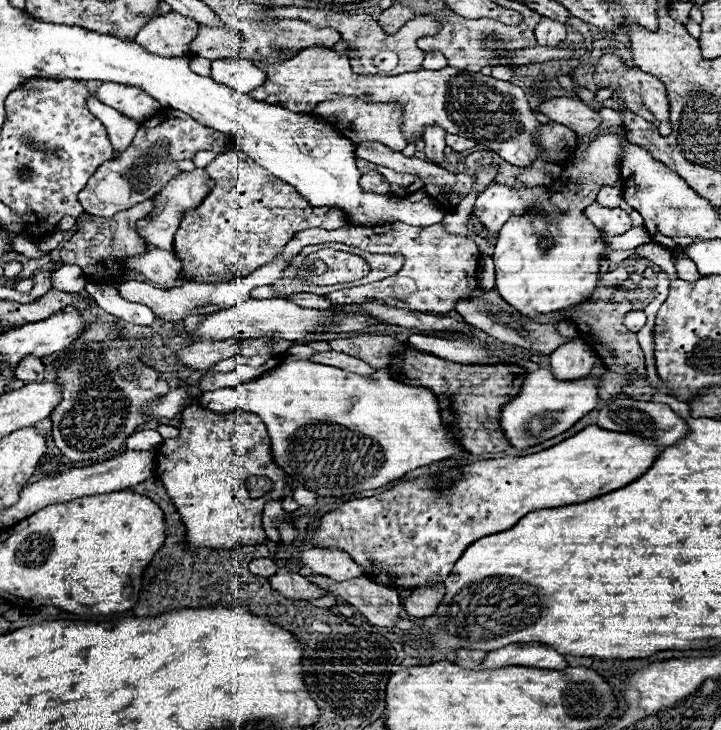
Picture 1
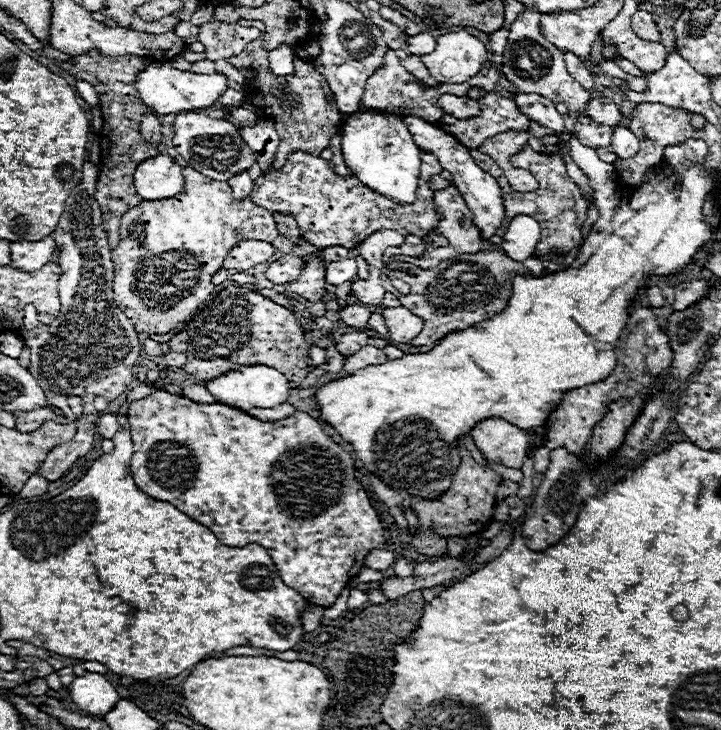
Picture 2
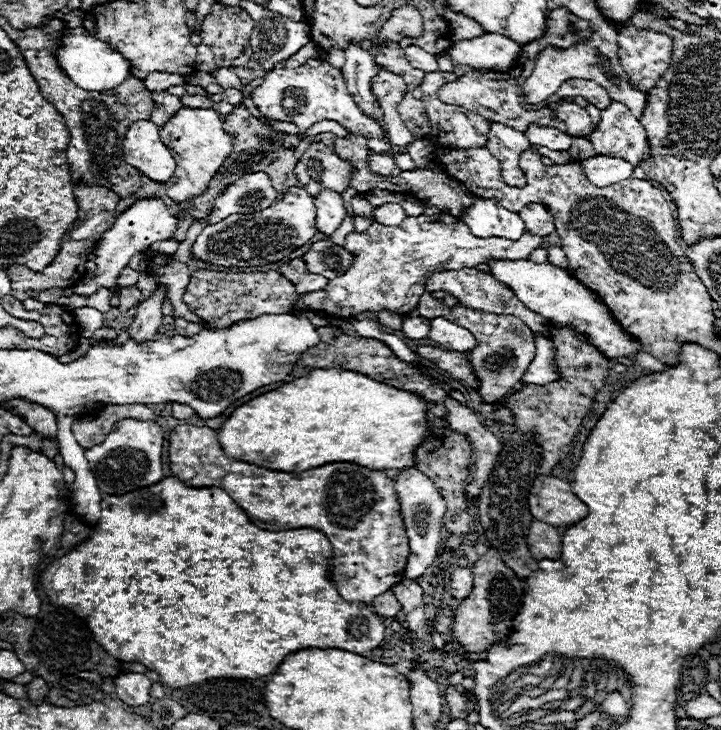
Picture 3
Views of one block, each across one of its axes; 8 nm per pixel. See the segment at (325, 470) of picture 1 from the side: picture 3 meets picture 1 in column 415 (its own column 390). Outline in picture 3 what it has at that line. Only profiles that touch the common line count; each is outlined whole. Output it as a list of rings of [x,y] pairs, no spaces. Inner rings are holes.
[[[316,368],[236,408],[218,430],[218,440],[230,458],[282,472],[302,472],[330,462],[354,462],[370,470],[404,470],[414,466],[414,450],[430,436],[426,412],[426,400],[418,394],[386,386],[358,372]]]

